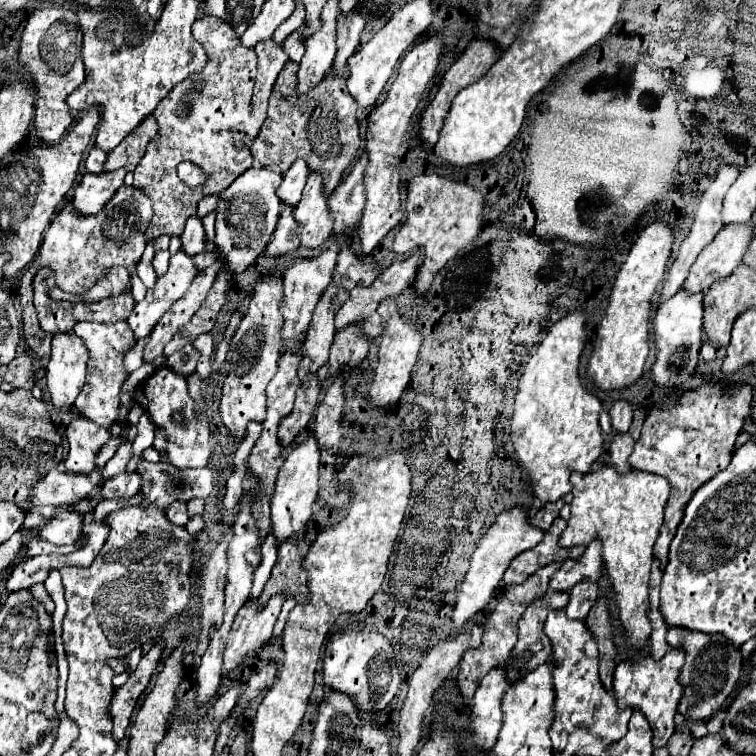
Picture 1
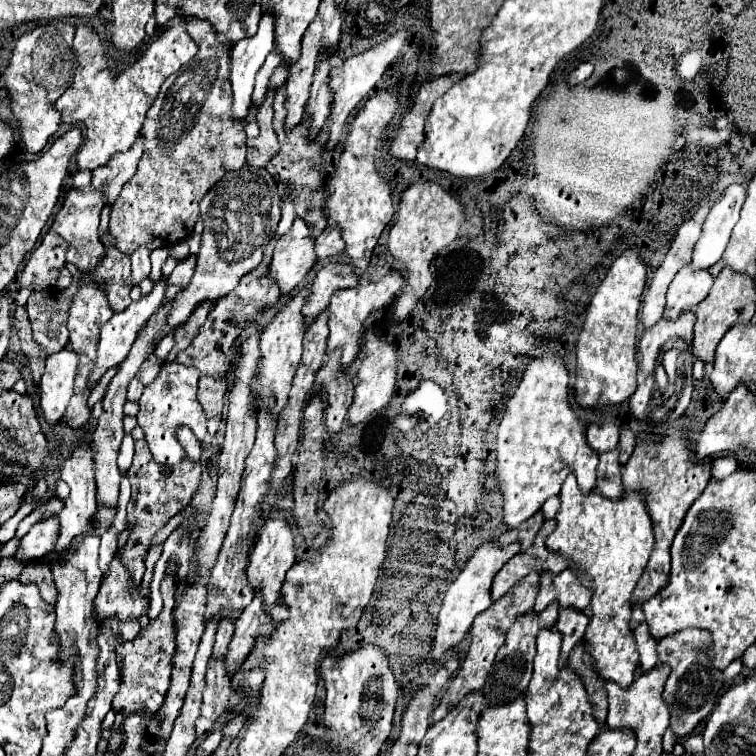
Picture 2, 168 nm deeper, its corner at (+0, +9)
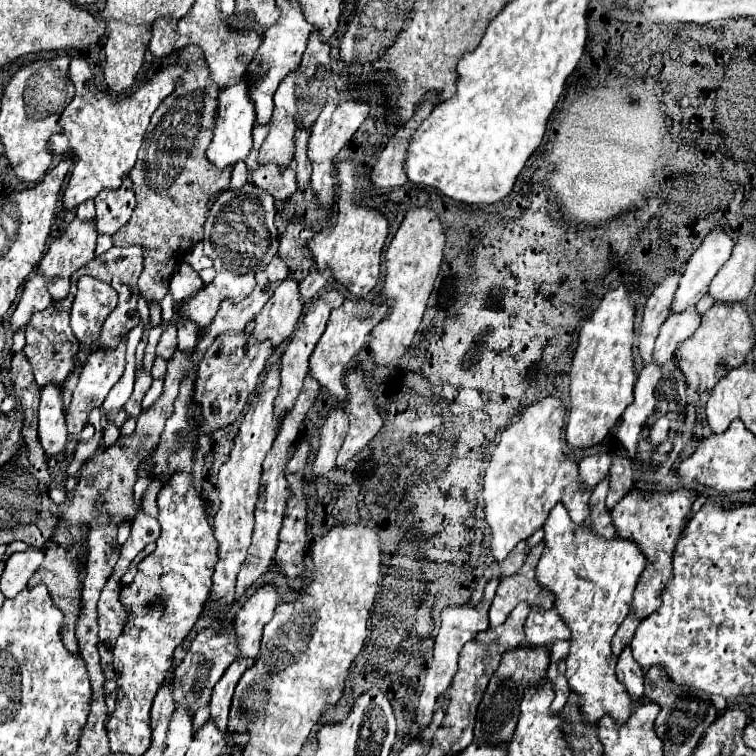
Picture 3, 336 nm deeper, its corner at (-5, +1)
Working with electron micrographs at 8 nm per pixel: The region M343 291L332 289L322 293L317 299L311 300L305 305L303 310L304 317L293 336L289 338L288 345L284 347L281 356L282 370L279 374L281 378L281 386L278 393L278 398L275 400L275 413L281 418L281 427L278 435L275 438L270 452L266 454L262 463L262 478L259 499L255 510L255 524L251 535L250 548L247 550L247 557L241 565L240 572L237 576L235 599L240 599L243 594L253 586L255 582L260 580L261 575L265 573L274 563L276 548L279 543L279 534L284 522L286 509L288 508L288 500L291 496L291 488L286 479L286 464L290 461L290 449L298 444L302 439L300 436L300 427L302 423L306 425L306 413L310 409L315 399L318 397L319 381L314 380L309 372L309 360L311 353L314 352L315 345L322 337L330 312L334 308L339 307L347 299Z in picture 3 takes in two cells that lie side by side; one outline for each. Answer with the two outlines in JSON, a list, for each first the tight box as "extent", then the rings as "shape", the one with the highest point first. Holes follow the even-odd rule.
[{"extent":[275,289,347,418],"shape":[[[332,289],[322,293],[317,299],[311,300],[309,304],[305,305],[305,310],[303,310],[304,317],[293,336],[289,338],[288,345],[284,347],[281,356],[282,370],[279,374],[281,378],[281,386],[278,393],[278,398],[275,400],[275,413],[279,418],[283,418],[286,413],[290,412],[290,409],[294,408],[295,401],[301,389],[303,387],[303,381],[305,381],[305,376],[309,372],[309,360],[311,353],[314,352],[315,345],[318,344],[318,340],[322,337],[326,325],[328,324],[328,319],[330,312],[334,308],[339,307],[347,299],[343,291],[338,289]]]},{"extent":[235,373,319,599],"shape":[[[308,373],[303,381],[303,387],[299,393],[297,400],[295,401],[294,408],[290,409],[290,412],[286,413],[281,418],[281,427],[278,435],[275,438],[270,452],[266,454],[264,462],[262,463],[262,478],[261,488],[259,492],[259,499],[255,510],[255,524],[254,530],[251,535],[250,548],[247,550],[247,557],[241,565],[240,572],[237,576],[235,599],[240,599],[243,594],[253,586],[255,582],[260,580],[261,575],[265,573],[274,563],[274,556],[276,548],[279,543],[279,534],[284,522],[284,516],[286,509],[288,508],[288,500],[291,496],[291,488],[289,482],[286,479],[286,464],[290,461],[290,449],[298,444],[298,441],[302,439],[300,436],[300,427],[302,423],[306,425],[306,413],[310,409],[315,399],[318,397],[319,381],[314,380],[314,377]]]}]

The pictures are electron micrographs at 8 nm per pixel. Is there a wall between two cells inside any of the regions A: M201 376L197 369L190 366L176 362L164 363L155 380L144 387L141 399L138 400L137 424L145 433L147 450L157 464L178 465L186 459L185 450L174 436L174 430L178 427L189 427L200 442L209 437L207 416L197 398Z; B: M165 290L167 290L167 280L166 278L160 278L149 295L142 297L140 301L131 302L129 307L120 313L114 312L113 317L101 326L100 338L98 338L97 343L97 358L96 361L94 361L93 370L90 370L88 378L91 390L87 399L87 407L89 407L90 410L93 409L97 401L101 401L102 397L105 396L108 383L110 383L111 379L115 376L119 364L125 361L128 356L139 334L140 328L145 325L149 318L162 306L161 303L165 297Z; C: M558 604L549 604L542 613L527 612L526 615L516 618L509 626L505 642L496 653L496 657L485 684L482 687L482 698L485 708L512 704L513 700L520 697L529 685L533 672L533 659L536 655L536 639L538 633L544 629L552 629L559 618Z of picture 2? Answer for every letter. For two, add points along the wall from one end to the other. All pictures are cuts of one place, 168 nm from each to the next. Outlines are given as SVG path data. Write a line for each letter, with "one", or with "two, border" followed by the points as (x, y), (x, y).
A: one
B: two, border (117, 366), (114, 365), (91, 389)
C: one

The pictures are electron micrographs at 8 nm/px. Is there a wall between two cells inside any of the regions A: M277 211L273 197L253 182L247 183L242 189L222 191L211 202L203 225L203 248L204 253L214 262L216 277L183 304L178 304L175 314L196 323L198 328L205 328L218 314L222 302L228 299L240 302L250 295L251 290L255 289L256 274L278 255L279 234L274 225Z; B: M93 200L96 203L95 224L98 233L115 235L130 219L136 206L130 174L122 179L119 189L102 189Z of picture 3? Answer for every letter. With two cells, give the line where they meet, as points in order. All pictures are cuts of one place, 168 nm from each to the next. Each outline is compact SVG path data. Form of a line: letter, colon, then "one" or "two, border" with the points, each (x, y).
A: one
B: one

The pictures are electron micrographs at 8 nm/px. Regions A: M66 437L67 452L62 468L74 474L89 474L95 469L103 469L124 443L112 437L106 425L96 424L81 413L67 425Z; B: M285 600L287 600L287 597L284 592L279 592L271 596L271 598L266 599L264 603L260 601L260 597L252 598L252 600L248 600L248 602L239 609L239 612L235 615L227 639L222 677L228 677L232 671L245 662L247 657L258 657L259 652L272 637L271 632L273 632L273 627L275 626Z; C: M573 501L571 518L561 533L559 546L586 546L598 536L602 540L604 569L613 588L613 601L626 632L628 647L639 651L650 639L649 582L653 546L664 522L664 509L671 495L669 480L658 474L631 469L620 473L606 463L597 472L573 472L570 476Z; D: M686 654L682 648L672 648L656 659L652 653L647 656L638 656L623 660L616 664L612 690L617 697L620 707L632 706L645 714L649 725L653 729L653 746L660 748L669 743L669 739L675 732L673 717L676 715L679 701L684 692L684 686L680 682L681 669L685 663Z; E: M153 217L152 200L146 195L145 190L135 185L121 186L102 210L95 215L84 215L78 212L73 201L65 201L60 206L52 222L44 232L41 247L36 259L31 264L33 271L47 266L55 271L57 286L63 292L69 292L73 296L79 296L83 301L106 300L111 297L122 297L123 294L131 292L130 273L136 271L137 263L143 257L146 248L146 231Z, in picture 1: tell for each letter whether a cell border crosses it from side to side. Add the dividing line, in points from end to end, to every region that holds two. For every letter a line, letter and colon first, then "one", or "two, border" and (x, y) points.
A: two, border (111, 436), (94, 456), (94, 464), (98, 468)
B: one
C: one
D: one
E: two, border (129, 273), (123, 266), (116, 265), (80, 296)

